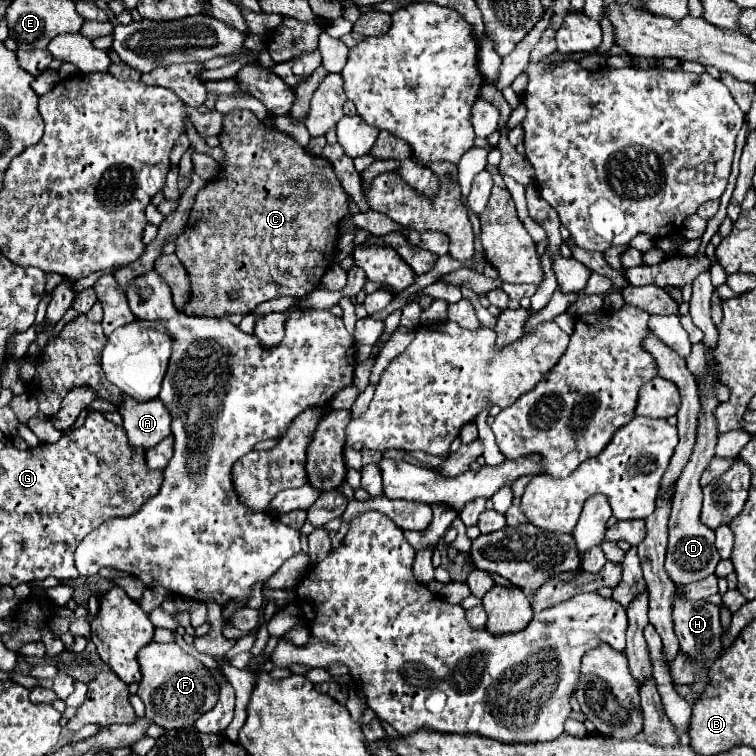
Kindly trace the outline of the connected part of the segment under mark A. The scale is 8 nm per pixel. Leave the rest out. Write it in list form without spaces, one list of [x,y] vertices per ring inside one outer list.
[[[124,397],[124,403],[118,407],[118,413],[124,419],[124,429],[132,447],[150,449],[158,445],[164,437],[170,437],[170,413],[156,397],[152,401],[136,401]]]

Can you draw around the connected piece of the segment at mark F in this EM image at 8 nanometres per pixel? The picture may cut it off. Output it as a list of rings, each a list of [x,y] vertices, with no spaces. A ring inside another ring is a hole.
[[[148,643],[140,649],[138,663],[142,671],[138,697],[144,701],[146,717],[152,723],[164,729],[190,727],[202,713],[216,705],[220,687],[214,683],[212,673],[196,657],[184,653],[176,643]]]

